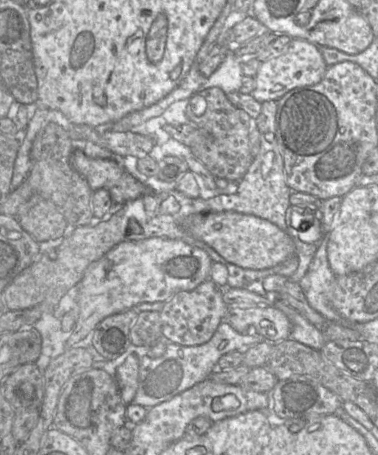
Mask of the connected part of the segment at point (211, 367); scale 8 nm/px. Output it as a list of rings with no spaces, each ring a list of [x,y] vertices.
[[[223,321],[212,338],[204,344],[183,346],[172,342],[164,343],[165,352],[161,357],[144,356],[139,359],[138,388],[132,403],[149,409],[165,402],[207,379],[211,373],[216,371],[217,363],[223,355],[245,350],[263,340],[264,338],[258,334],[241,334]]]

